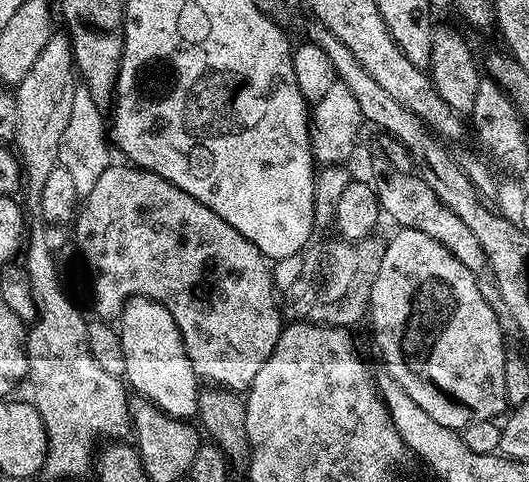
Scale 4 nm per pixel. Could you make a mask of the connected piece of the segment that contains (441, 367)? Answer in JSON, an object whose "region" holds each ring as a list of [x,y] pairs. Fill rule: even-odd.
{"region":[[[403,228],[394,231],[394,233],[393,237],[388,237],[383,263],[379,266],[375,286],[371,286],[371,298],[367,313],[368,323],[373,323],[373,338],[377,342],[377,348],[381,351],[382,358],[385,359],[384,371],[392,380],[399,382],[399,386],[403,386],[403,390],[407,390],[411,402],[415,402],[415,406],[419,406],[419,410],[424,410],[428,416],[435,418],[435,422],[439,422],[439,426],[460,430],[476,420],[492,420],[500,417],[507,408],[505,399],[507,386],[503,386],[503,362],[507,351],[507,337],[497,321],[495,310],[487,304],[484,295],[479,294],[477,279],[471,274],[471,270],[467,270],[467,266],[463,266],[463,262],[459,262],[459,258],[455,258],[455,254],[451,254],[451,250],[447,250],[439,242],[435,242],[435,238],[427,238],[427,234],[419,234],[419,230]]]}

